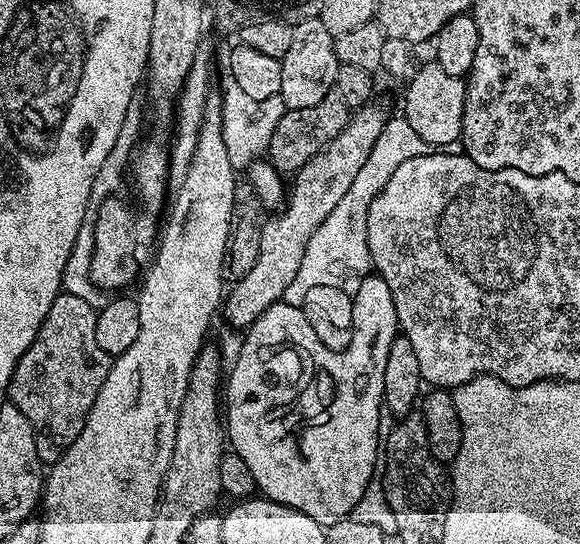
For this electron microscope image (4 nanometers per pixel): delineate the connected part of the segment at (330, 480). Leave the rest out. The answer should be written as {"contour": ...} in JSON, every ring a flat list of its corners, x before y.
{"contour":[[370,275,362,280,357,293,352,294,353,299,353,338,347,348,343,350,329,349,311,331,311,323,307,323,307,315,300,305,288,305,283,299,275,302,255,323,249,326,244,334,245,342,241,345,241,350,237,353,237,362,233,365,233,370,228,370,227,384,223,389,223,424,227,430,227,441,232,452,247,463,247,468,251,470,251,475,255,475,255,483,258,490,268,500,291,507,303,515,311,515,315,523,323,526,331,526,336,521,346,520,350,516,353,508,363,497,368,483,375,477,373,468,379,465,379,442,382,440,383,432,379,429,380,415,383,412,383,370,387,364,387,351,391,343,399,335,397,316,395,315,395,299,391,299,391,287,383,283,383,279,376,275]]}

